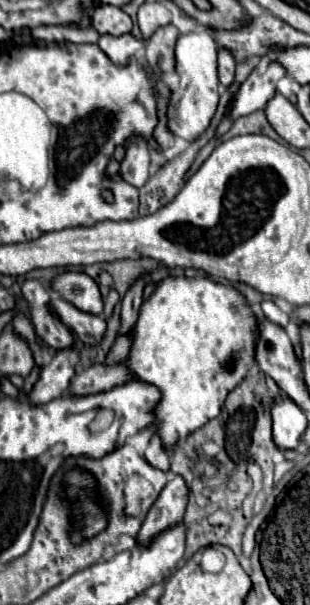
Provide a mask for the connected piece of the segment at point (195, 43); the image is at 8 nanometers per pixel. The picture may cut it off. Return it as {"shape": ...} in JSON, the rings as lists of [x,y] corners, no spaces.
{"shape":[[[191,31],[177,39],[177,71],[181,75],[179,89],[173,91],[169,103],[169,129],[173,135],[179,135],[187,141],[195,141],[211,123],[215,115],[219,93],[217,93],[217,45],[207,31]]]}

